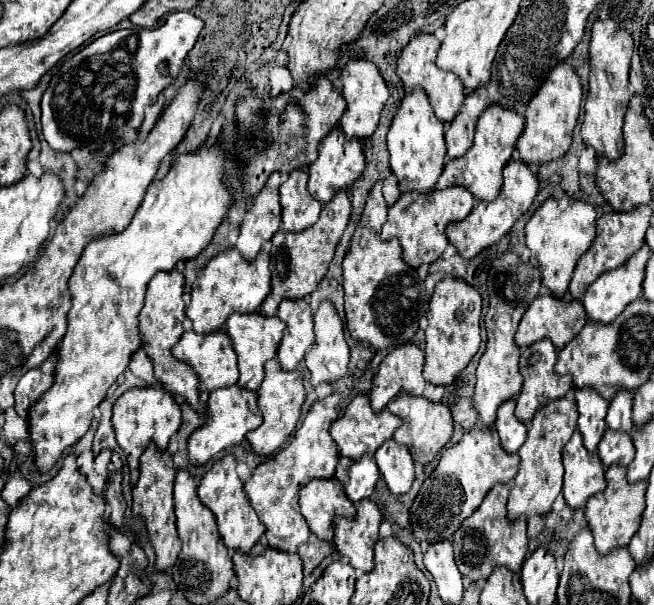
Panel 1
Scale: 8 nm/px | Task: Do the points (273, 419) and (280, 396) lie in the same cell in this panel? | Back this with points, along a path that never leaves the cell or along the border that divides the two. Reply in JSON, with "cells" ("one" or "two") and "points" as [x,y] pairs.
{"cells":"one","points":[[273,406]]}

